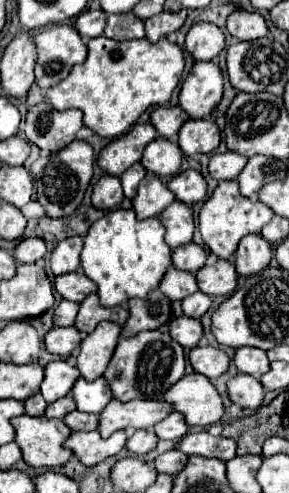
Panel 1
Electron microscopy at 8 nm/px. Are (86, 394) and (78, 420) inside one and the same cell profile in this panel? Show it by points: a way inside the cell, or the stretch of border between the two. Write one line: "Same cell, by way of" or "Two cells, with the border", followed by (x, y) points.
Two cells, with the border (77, 409), (82, 412), (99, 415)

